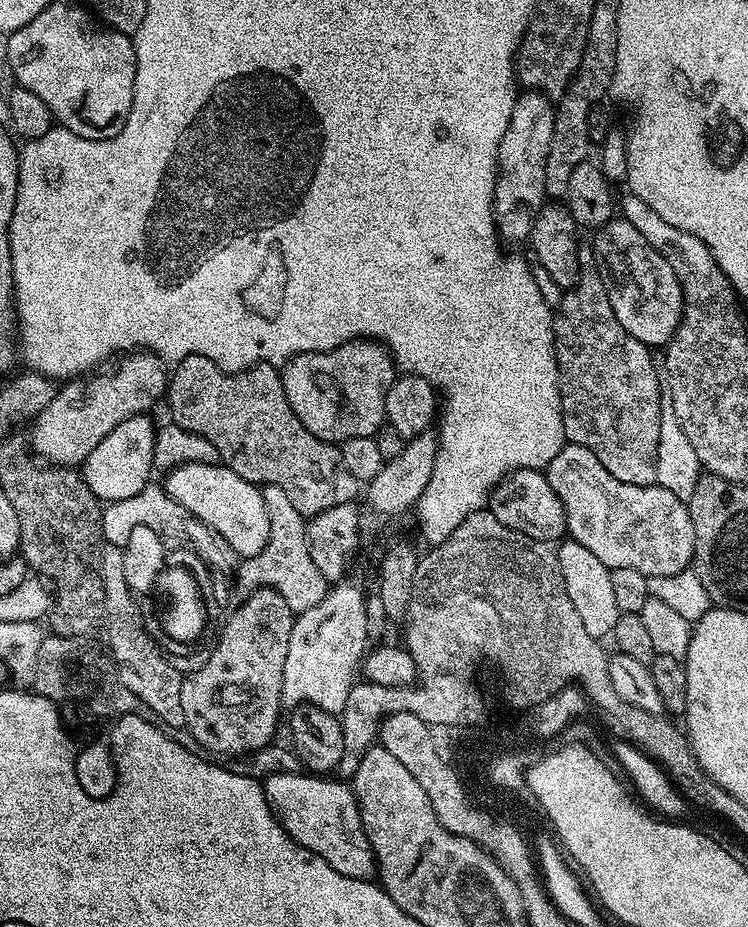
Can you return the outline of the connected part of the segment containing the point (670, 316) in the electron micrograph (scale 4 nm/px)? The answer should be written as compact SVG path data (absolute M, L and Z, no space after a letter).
M623 218L607 220L601 228L595 229L590 243L597 259L602 282L608 291L608 301L614 310L614 318L622 322L626 334L634 334L638 342L656 350L667 345L684 313L682 286L670 270L670 262L630 226Z

